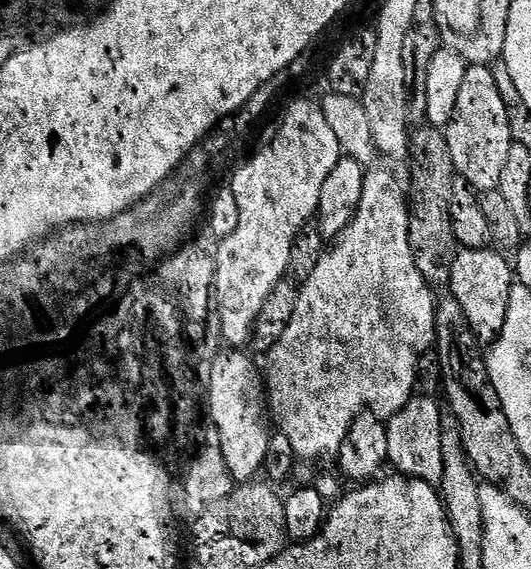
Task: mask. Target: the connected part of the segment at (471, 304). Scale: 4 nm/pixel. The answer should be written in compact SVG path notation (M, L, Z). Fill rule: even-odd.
M461 249L453 264L449 291L464 314L468 317L469 326L473 329L479 343L493 345L504 328L507 318L507 302L510 299L510 288L514 284L514 270L493 249Z

